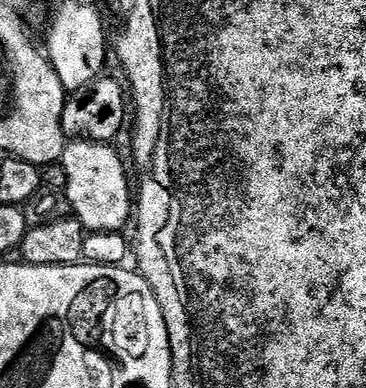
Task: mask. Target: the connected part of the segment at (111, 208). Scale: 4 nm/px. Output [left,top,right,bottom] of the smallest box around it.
[62,139,134,234]

